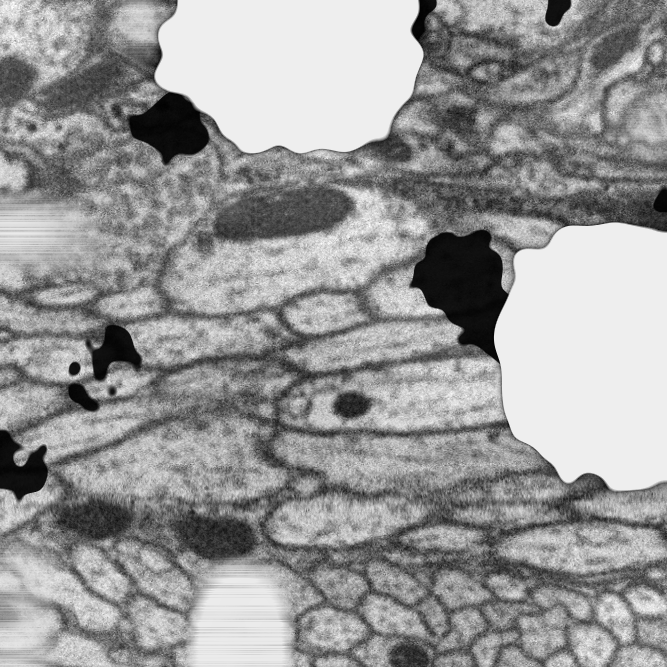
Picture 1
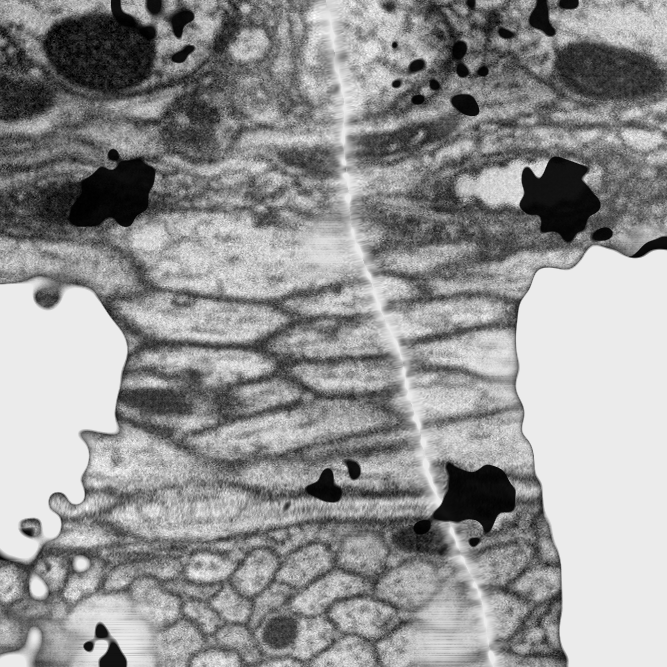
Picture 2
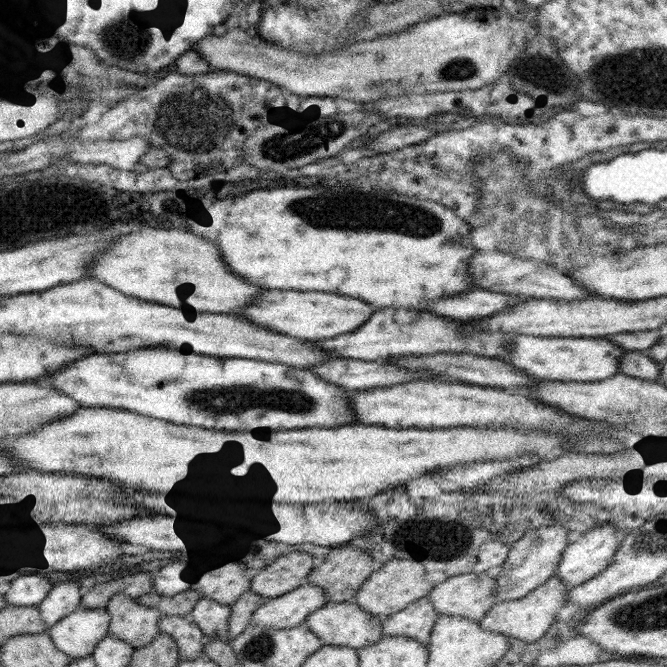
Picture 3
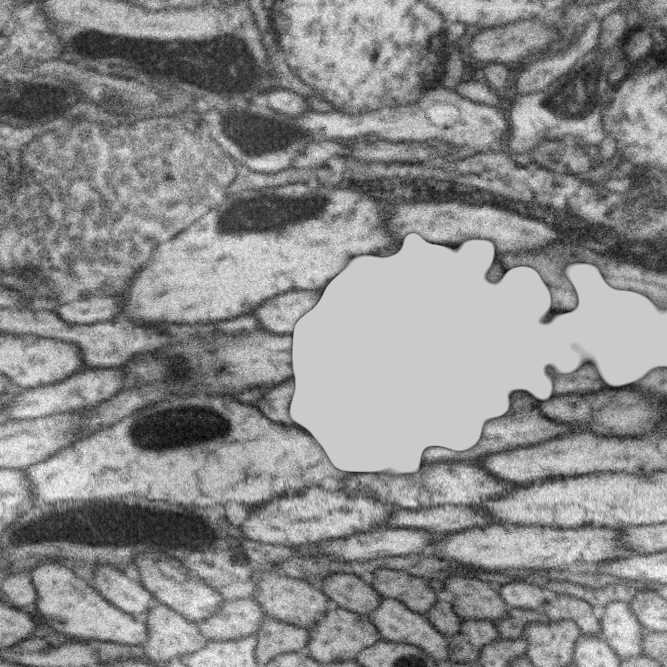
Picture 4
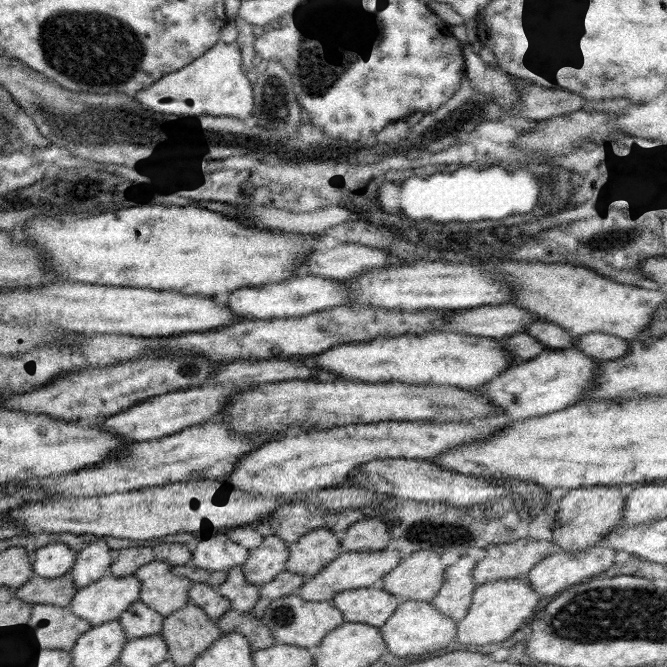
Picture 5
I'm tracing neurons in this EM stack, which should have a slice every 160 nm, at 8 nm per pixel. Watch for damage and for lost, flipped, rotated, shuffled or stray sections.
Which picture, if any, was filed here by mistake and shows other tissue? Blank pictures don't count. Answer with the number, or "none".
none

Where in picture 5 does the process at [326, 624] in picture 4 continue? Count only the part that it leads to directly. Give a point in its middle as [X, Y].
[372, 606]

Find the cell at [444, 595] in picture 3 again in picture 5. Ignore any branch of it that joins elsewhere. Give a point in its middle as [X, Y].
[507, 562]

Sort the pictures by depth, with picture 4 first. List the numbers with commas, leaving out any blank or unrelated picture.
4, 1, 3, 2, 5

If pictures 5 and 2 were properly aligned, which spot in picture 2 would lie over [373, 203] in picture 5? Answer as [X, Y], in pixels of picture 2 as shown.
[371, 197]

